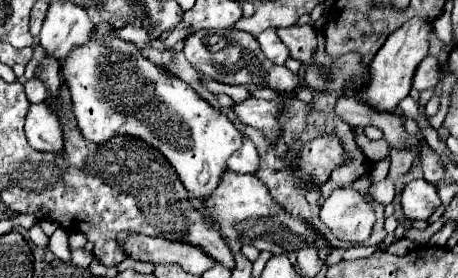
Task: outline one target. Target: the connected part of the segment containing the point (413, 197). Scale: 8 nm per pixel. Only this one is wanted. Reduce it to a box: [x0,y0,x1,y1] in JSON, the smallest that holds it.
[402,180,440,220]

